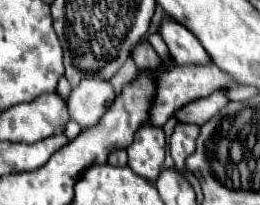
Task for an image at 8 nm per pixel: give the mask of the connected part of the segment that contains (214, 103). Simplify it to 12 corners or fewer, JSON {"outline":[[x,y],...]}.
{"outline":[[224,92],[182,106],[174,118],[204,124],[228,104]]}

